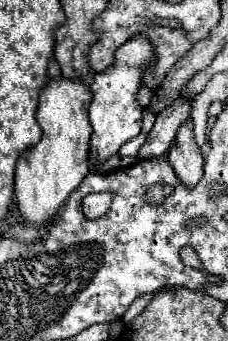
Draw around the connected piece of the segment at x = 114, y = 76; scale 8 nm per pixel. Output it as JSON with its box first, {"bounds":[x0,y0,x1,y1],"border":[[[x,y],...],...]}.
{"bounds":[89,35,153,171],"border":[[[137,35],[117,51],[115,65],[105,73],[97,73],[95,79],[91,81],[91,91],[93,91],[93,101],[89,105],[89,121],[93,127],[91,149],[89,149],[91,171],[95,171],[97,165],[113,157],[123,143],[127,143],[131,137],[137,137],[141,133],[141,107],[135,101],[135,93],[139,91],[139,83],[141,83],[141,67],[147,65],[151,59],[153,59],[153,47],[149,47],[147,39]]]}

